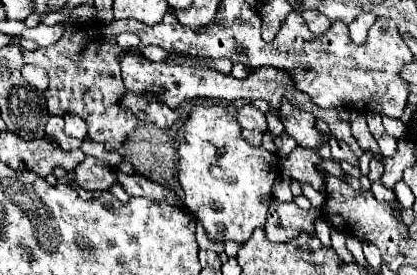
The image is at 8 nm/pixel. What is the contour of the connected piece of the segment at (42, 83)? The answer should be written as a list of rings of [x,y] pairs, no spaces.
[[[25,64],[25,66],[21,68],[21,74],[23,74],[23,78],[29,80],[35,88],[39,88],[39,90],[47,90],[49,80],[47,80],[47,72],[45,72],[41,66]]]

